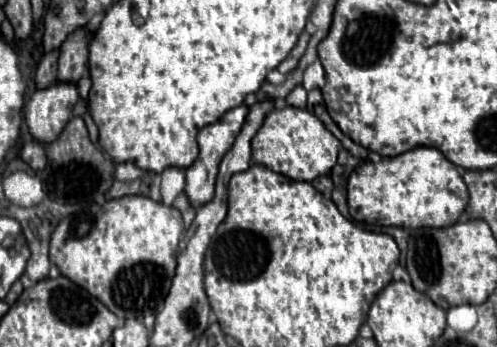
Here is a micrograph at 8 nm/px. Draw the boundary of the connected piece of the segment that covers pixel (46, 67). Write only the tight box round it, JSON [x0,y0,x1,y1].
[35,51,59,89]

